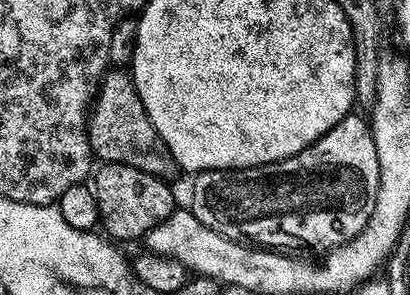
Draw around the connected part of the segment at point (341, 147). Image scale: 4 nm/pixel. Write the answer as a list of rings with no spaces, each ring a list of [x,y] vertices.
[[[344,117],[331,131],[303,151],[270,165],[250,169],[202,169],[193,181],[191,208],[195,219],[225,237],[244,239],[261,247],[272,246],[273,237],[281,241],[290,237],[305,245],[328,251],[354,241],[367,227],[373,215],[379,191],[379,155],[375,151],[373,129],[361,117]]]

